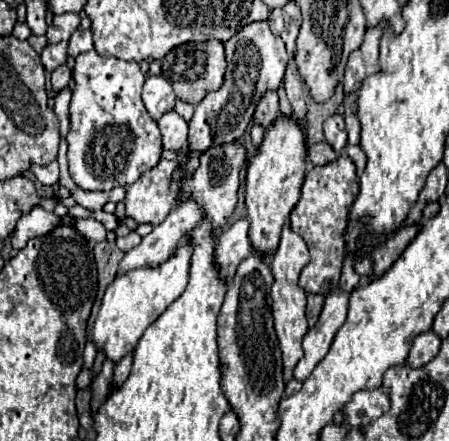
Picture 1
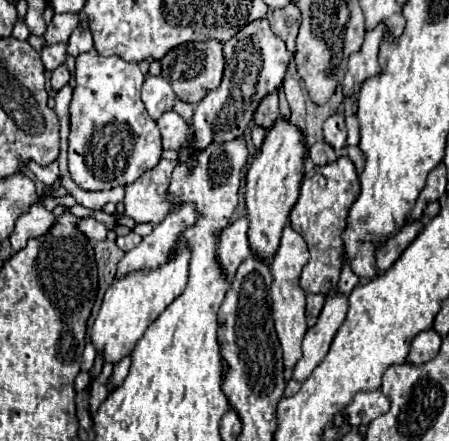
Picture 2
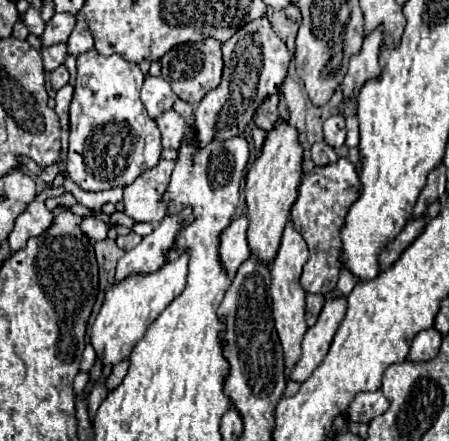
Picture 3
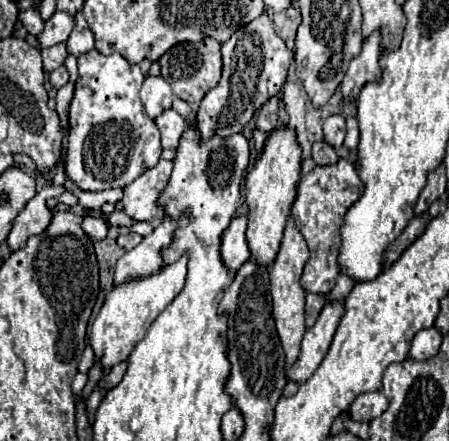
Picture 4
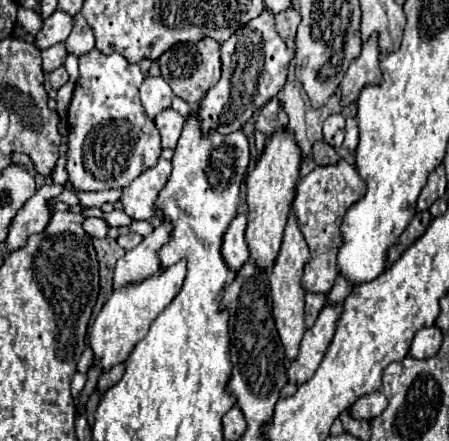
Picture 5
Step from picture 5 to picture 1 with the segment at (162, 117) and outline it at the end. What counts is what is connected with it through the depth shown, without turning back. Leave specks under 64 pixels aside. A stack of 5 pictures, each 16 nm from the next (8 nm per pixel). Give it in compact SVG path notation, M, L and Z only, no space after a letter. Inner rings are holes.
M174 110L166 112L158 120L158 128L162 132L162 144L164 144L166 150L180 152L186 146L186 142L188 142L188 122L180 114L176 114Z

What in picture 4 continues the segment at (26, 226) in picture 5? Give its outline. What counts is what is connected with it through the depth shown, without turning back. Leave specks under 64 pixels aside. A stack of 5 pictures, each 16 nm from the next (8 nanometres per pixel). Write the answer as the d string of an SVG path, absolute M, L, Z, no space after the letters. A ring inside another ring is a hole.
M46 184L40 192L36 192L36 196L32 200L28 200L28 204L20 210L20 214L12 222L12 230L6 240L10 250L24 248L28 236L40 234L40 232L44 232L44 228L48 228L48 224L52 220L52 210L48 210L46 200L48 200L48 196L59 196L63 192L64 186L62 185Z

